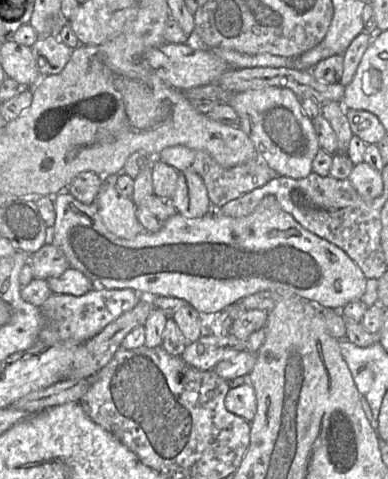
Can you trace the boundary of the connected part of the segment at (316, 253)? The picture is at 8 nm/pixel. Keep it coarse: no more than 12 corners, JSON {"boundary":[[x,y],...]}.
{"boundary":[[266,196],[112,234],[53,198],[48,243],[107,290],[219,315],[263,291],[335,311],[367,278]]}

